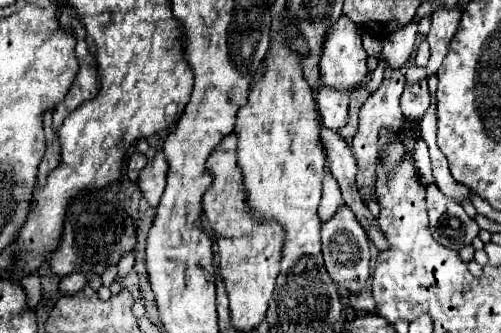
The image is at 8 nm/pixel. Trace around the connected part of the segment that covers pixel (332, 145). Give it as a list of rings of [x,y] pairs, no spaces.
[[[320,119],[320,145],[324,147],[326,165],[332,167],[330,171],[332,171],[332,175],[336,175],[336,179],[340,183],[344,203],[348,207],[352,207],[358,223],[364,227],[364,231],[370,237],[370,241],[378,249],[388,247],[388,243],[386,243],[380,227],[376,223],[376,217],[372,217],[372,213],[368,211],[368,207],[360,199],[360,193],[356,191],[356,185],[354,185],[356,161],[354,161],[354,155],[352,155],[348,143],[336,131],[330,131],[328,127],[324,127],[322,119]]]

